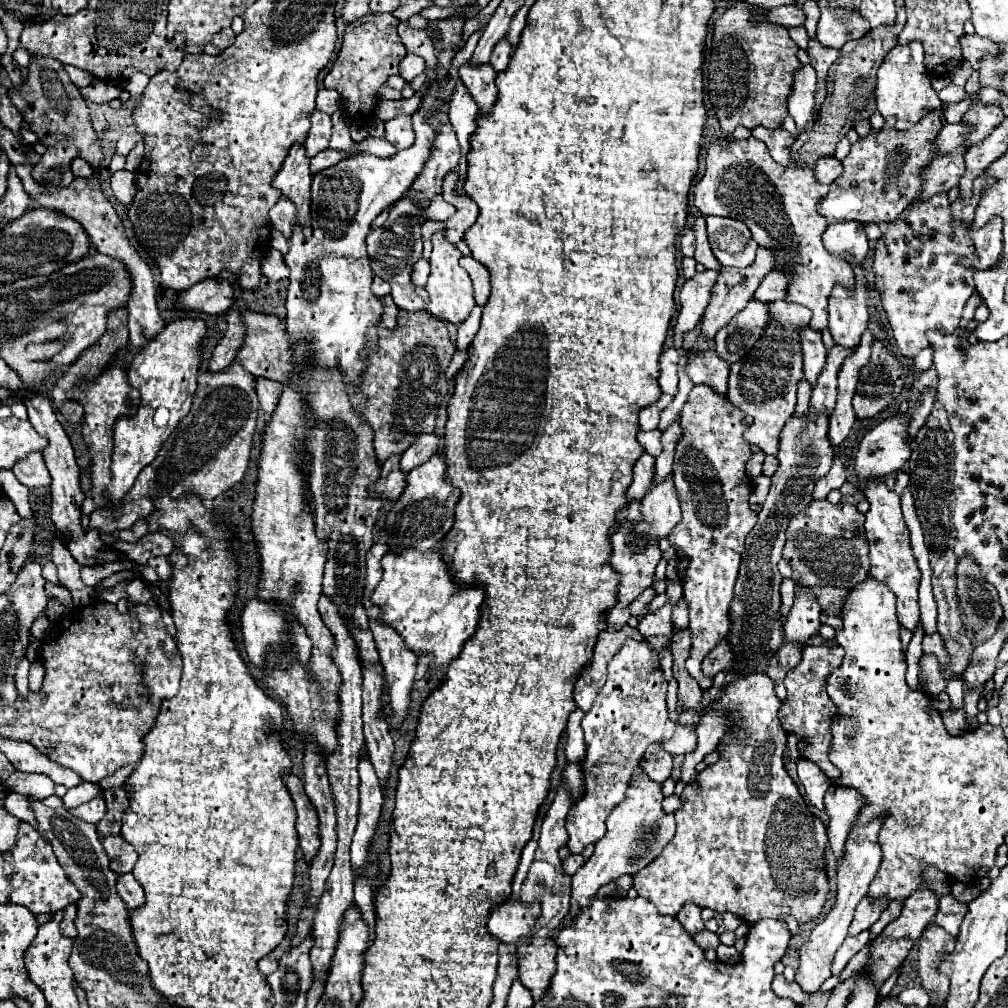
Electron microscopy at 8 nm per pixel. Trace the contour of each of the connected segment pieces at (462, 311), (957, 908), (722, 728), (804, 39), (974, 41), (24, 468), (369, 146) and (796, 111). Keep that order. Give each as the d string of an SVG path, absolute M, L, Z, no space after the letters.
M436 231L432 235L432 243L434 243L434 249L432 249L432 255L430 255L432 271L430 271L430 277L428 277L428 283L426 283L426 291L428 291L430 301L428 301L426 311L432 313L434 317L442 319L442 321L448 321L452 325L460 325L468 317L472 307L476 305L474 297L472 297L472 281L468 279L468 273L458 263L462 253L456 249L456 245L446 241L442 231Z
M944 895L940 897L940 907L934 917L934 923L944 927L952 937L956 937L960 933L958 929L960 929L964 915L966 915L966 905L958 903L952 895Z
M708 709L704 719L700 719L700 727L696 727L696 733L698 733L696 749L686 755L686 761L684 761L684 767L682 767L682 781L686 785L692 783L692 779L696 779L696 769L694 767L708 753L712 753L718 747L718 743L724 737L726 731L728 731L728 719L724 719L724 715L720 715L720 711Z
M794 27L794 29L790 29L790 37L794 39L794 43L796 43L800 49L806 51L806 47L808 47L808 35L806 35L806 29L804 29L804 27Z
M964 35L964 37L960 39L960 45L962 45L962 57L964 57L974 69L978 69L980 59L982 59L984 55L988 55L988 51L1000 51L1000 47L996 47L996 43L992 43L990 39L978 37L978 35Z
M32 451L24 459L16 461L16 467L12 467L12 473L18 477L18 481L22 485L26 485L30 489L50 487L50 481L52 481L40 451Z
M366 137L366 139L360 143L360 147L362 147L366 153L376 155L376 157L384 157L384 159L388 159L388 157L392 157L392 155L396 153L396 149L394 149L386 139L378 139L378 137Z
M800 65L792 85L792 95L788 97L788 113L794 117L798 129L804 129L812 121L814 111L814 91L816 91L816 71L812 65Z

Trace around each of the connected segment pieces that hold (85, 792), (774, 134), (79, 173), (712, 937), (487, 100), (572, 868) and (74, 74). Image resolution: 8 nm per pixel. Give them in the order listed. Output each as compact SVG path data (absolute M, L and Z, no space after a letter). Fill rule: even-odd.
M84 781L78 787L68 789L68 793L62 797L62 803L64 803L66 809L72 809L72 807L78 807L78 805L82 805L86 801L92 801L100 793L102 793L102 789L98 785L94 785L94 783L90 785L90 783Z
M754 127L752 129L752 137L760 139L766 143L772 159L780 165L790 165L790 147L796 141L796 135L786 131L784 127L776 127L776 129L764 129L764 127Z
M74 159L72 161L72 173L76 175L76 177L82 177L82 179L86 179L88 175L92 175L92 165L90 163L86 163L84 159Z
M704 929L704 931L698 931L696 935L692 935L692 939L702 947L702 949L708 949L708 947L718 947L720 945L720 941L718 941L718 935L716 933L710 933L708 929Z
M468 61L458 69L458 75L462 83L468 87L468 91L472 93L478 107L482 111L488 111L494 105L498 95L498 89L494 85L494 77L496 77L494 67L490 63L484 63L480 67L470 67L470 61Z
M568 855L562 863L564 863L564 871L568 871L568 875L574 875L584 865L584 859L582 855Z
M64 65L64 69L68 73L72 82L78 88L88 86L91 83L91 81L93 80L93 77L92 77L92 75L90 75L90 73L88 73L80 68L74 67L72 65Z

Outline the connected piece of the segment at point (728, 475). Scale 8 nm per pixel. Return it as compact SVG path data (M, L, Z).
M696 385L690 391L680 417L682 417L684 433L676 447L676 457L674 457L674 485L676 485L680 503L682 503L682 521L670 533L670 543L676 549L676 553L688 561L688 569L682 575L684 599L690 609L690 631L692 631L692 649L690 649L690 657L686 661L686 669L698 681L700 689L706 691L712 687L712 679L704 677L700 665L702 665L702 659L730 631L728 607L734 597L734 583L736 583L740 559L744 553L744 539L746 539L748 531L756 525L756 519L758 519L756 513L748 507L752 481L744 469L752 451L750 451L750 445L742 437L744 429L748 427L742 423L744 413L738 407L732 407L732 403L726 397L720 397L708 385Z

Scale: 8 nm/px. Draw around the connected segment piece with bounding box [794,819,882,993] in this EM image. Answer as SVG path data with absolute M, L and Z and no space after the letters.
M876 819L876 821L866 823L866 825L854 825L852 831L848 833L844 857L842 857L842 861L836 863L836 873L838 873L836 903L834 903L832 911L826 915L826 919L820 921L812 929L810 939L800 949L800 965L796 969L794 979L802 987L802 991L806 991L806 993L816 993L820 989L822 981L826 981L830 977L830 965L832 965L834 953L842 945L844 937L848 935L848 927L852 923L854 909L866 897L868 885L876 877L876 871L878 871L878 865L882 859L882 851L880 851L880 843L878 843L880 827L882 827L882 819Z

